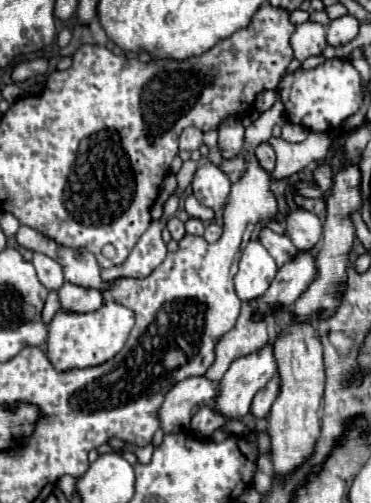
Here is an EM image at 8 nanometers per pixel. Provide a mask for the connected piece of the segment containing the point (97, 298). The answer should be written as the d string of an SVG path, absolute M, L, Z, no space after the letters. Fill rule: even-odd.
M64 283L62 289L58 291L60 295L60 309L62 311L96 311L102 305L102 293L98 289L84 289L72 283Z

